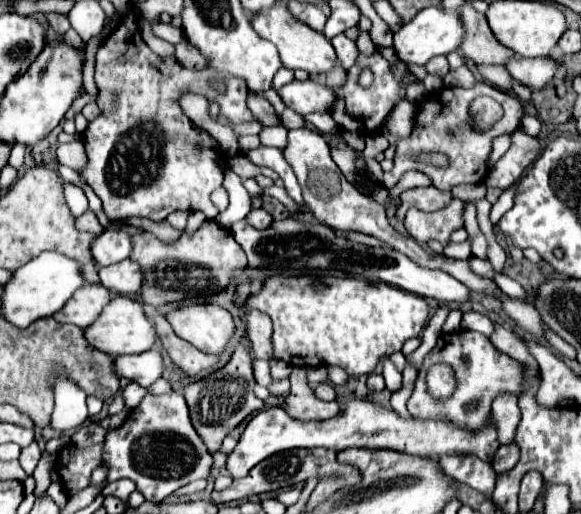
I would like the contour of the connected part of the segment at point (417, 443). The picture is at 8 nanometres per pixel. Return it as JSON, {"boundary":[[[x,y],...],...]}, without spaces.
{"boundary":[[[351,401],[339,417],[333,417],[323,423],[301,423],[293,421],[283,413],[281,407],[269,407],[259,411],[245,427],[243,435],[237,441],[237,447],[227,455],[227,471],[233,479],[245,477],[251,467],[261,463],[263,459],[287,451],[287,449],[313,449],[313,447],[327,447],[327,449],[349,449],[349,447],[367,447],[367,449],[393,449],[399,453],[419,455],[435,459],[437,455],[453,455],[455,451],[467,451],[477,455],[483,461],[491,461],[499,443],[497,431],[493,421],[489,419],[487,425],[475,435],[463,429],[453,427],[447,421],[433,421],[433,419],[403,419],[395,411],[379,407],[371,401]]]}

